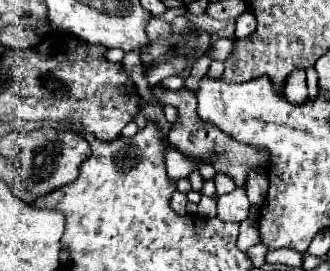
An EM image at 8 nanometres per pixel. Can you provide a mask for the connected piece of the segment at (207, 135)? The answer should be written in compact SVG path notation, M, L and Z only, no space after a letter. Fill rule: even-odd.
M159 85L151 87L153 89L153 97L159 99L159 103L167 103L167 105L175 105L177 111L179 111L179 117L177 121L173 123L173 129L169 131L169 139L171 143L181 151L181 153L187 153L187 155L193 155L193 157L199 157L199 159L213 159L213 167L223 173L223 175L229 175L237 187L243 187L245 185L245 177L247 177L247 169L254 169L256 167L266 167L268 159L270 157L269 152L262 148L250 145L243 145L239 141L231 141L231 137L227 137L225 133L221 133L215 125L211 123L205 123L199 119L195 107L197 107L197 101L195 101L195 93L191 93L189 89L179 89L179 91L165 91L161 89Z

